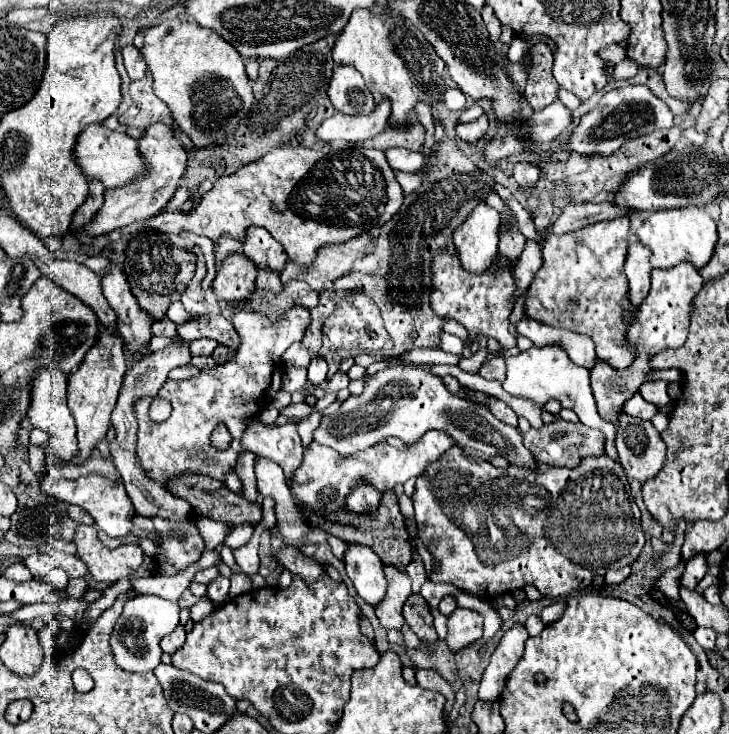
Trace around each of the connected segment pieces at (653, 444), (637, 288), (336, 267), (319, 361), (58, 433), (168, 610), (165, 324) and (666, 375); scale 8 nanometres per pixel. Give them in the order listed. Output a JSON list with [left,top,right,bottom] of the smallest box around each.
[[615,414,667,484],[623,240,653,310],[281,234,371,290],[307,358,327,386],[29,368,77,464],[111,594,179,672],[153,316,177,336],[647,368,679,382]]

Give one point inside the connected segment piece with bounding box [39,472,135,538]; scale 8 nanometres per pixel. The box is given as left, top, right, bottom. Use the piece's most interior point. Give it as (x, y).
(107, 502)

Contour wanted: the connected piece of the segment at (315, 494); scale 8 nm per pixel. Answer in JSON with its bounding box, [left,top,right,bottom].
[291,430,455,512]

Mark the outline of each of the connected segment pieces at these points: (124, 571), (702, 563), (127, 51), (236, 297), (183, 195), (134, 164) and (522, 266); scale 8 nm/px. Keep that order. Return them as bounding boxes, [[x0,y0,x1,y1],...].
[[73,526,145,584],[681,552,709,588],[123,46,147,80],[213,252,257,310],[163,186,189,211],[73,124,145,188],[513,240,541,296]]

